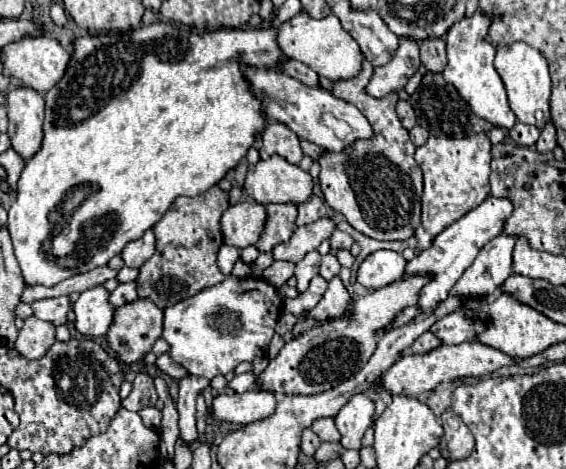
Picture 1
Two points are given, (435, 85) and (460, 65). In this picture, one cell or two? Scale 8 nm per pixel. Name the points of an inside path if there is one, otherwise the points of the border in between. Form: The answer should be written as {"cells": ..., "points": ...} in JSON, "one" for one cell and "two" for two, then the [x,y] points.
{"cells":"two","points":[[442,73],[443,78],[457,89],[461,98],[465,99],[471,110],[477,116],[490,122],[494,127]]}

